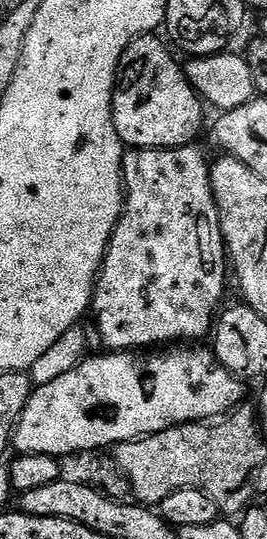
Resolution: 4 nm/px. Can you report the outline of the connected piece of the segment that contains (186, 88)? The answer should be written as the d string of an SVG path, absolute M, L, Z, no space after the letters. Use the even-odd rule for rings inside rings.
M150 34L133 40L117 67L117 83L113 89L113 125L122 144L135 148L184 148L201 132L203 101L185 77L184 67L169 53L170 45Z

